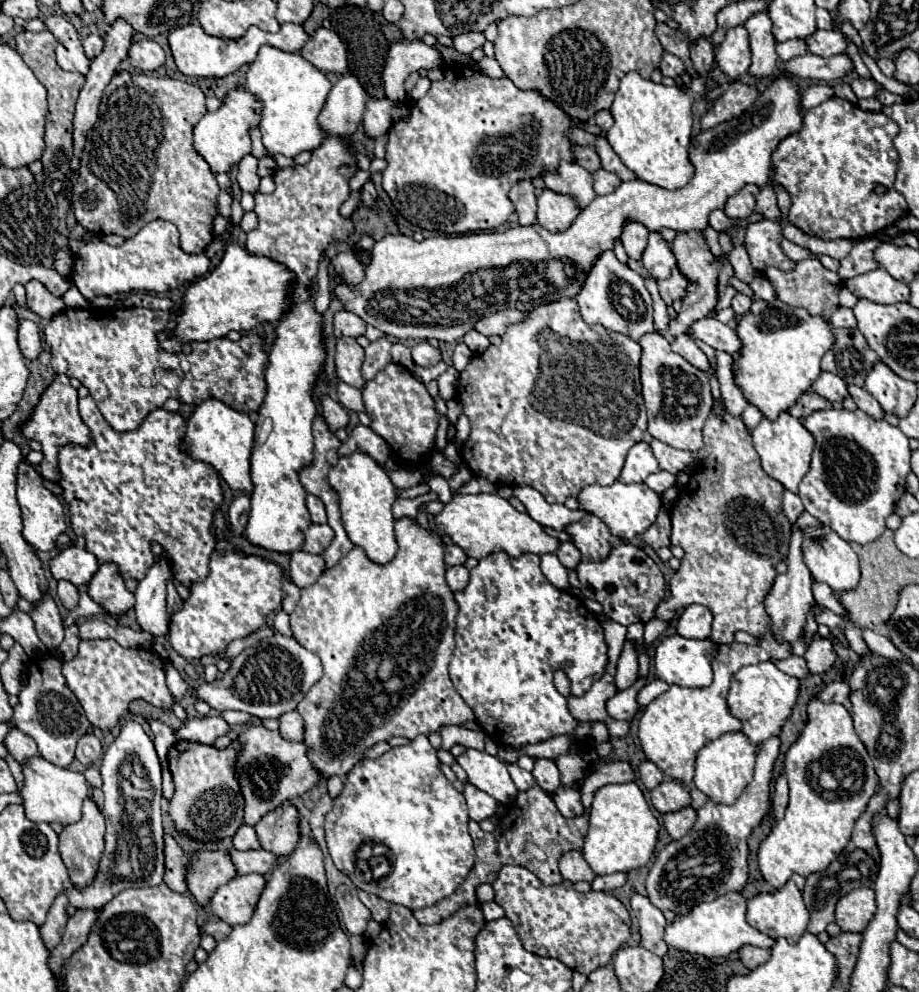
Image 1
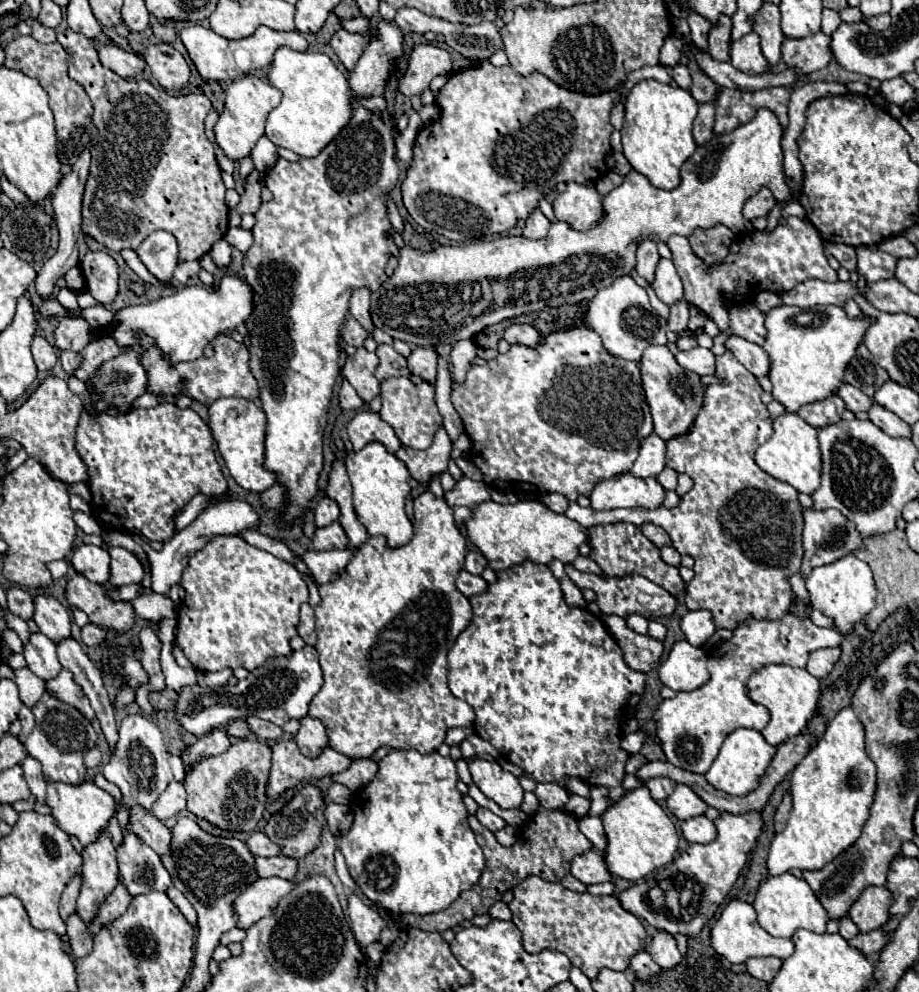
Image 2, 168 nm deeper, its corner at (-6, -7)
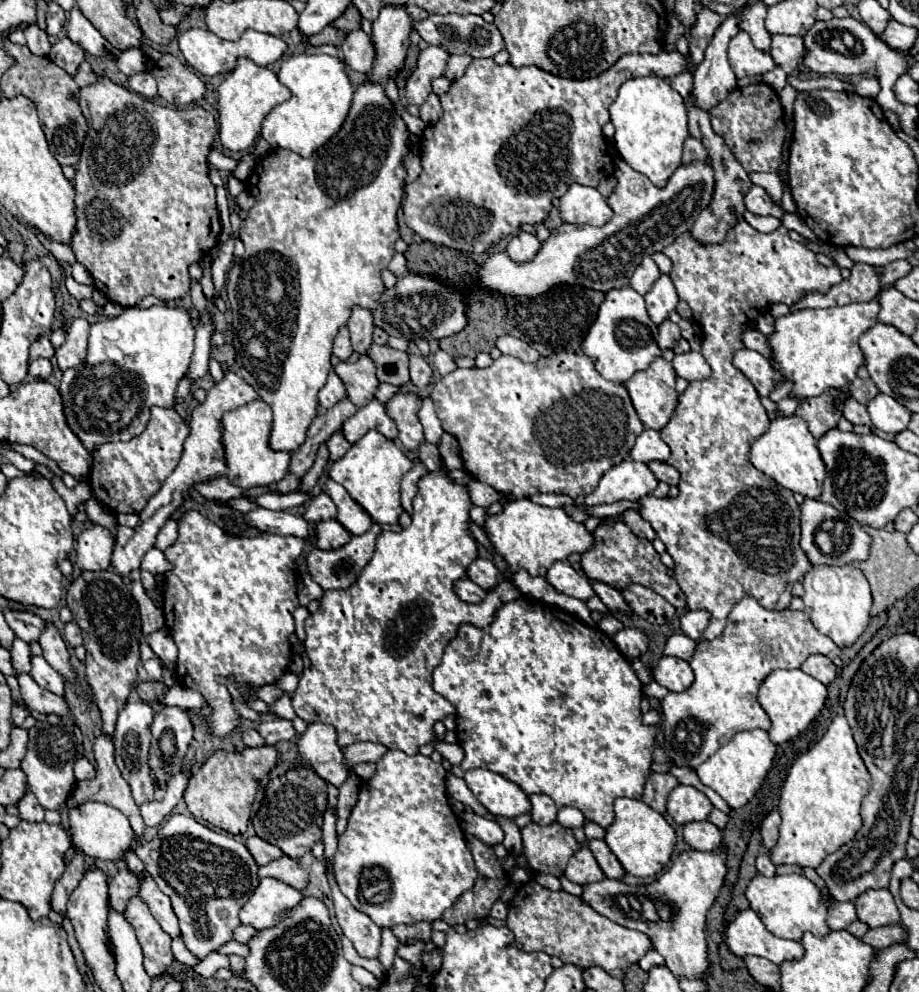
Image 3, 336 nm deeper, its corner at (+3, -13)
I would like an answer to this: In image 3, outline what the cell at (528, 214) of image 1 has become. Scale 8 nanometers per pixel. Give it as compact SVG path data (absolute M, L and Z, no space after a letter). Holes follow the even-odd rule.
M520 231L518 235L514 235L506 247L506 253L514 259L514 261L530 261L540 249L540 241L534 233L526 233L526 231Z

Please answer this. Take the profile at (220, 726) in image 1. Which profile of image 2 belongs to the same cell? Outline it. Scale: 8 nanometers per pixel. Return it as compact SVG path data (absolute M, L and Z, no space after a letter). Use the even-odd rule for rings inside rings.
M235 719L235 721L231 721L229 727L227 727L227 735L239 737L239 739L255 739L255 733L249 729L249 725L247 725L245 719Z

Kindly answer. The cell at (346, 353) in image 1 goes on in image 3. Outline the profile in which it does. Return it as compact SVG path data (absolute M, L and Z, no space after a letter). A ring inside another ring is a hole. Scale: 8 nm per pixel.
M362 355L356 363L340 361L334 367L334 371L342 379L342 383L346 387L346 393L348 393L348 399L356 407L364 407L368 401L374 399L378 379L376 379L374 361L368 355Z

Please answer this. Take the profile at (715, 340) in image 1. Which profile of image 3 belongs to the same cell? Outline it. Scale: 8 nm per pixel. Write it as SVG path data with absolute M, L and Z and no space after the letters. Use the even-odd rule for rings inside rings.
M750 349L734 351L732 363L738 371L742 371L750 379L760 397L768 397L768 393L782 381L782 375L774 371L768 359L756 351Z

